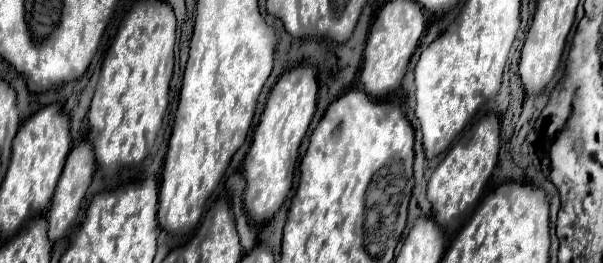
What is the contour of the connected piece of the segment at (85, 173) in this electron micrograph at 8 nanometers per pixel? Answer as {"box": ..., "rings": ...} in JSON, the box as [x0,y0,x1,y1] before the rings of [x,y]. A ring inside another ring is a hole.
{"box":[48,141,96,243],"rings":[[[90,141],[72,147],[48,211],[48,239],[52,243],[62,239],[74,223],[86,189],[92,183],[94,167],[96,163]]]}

